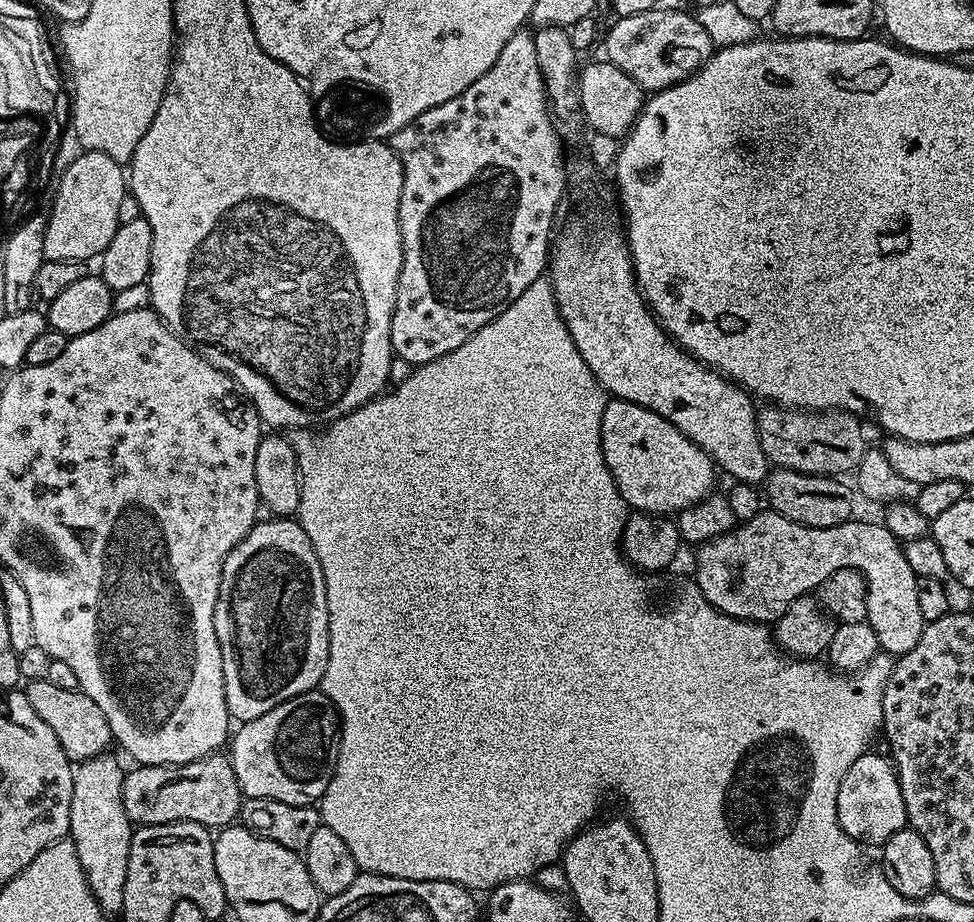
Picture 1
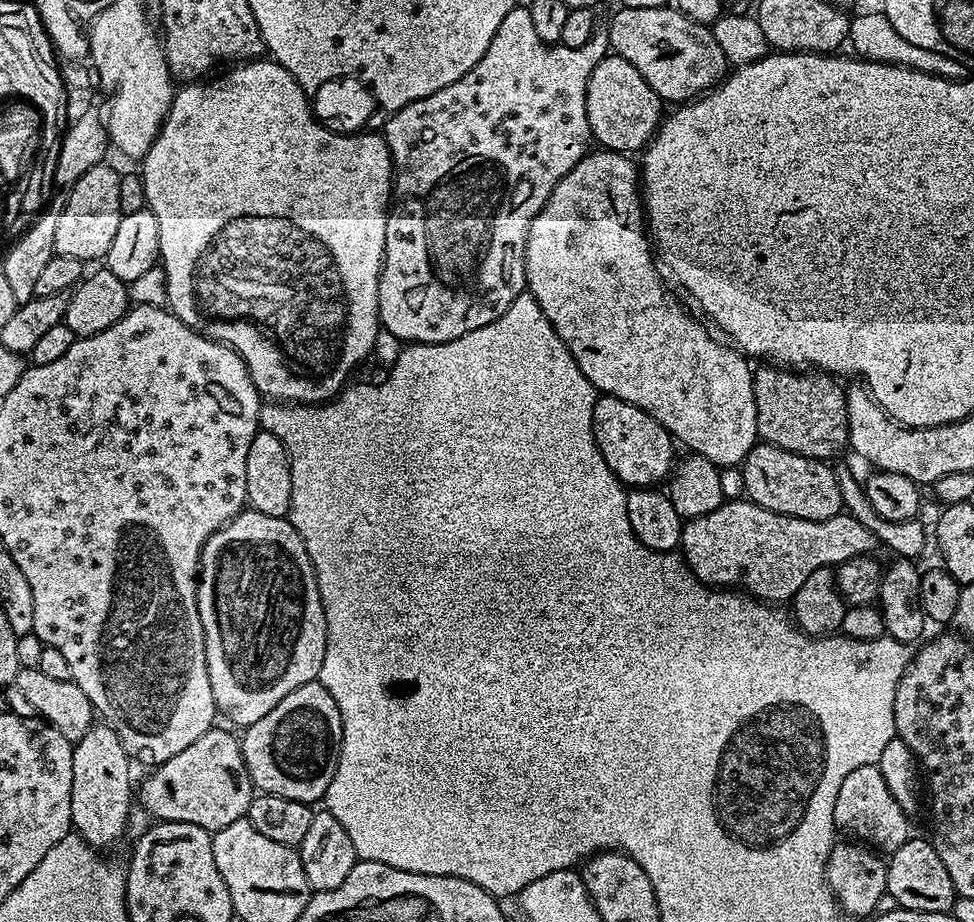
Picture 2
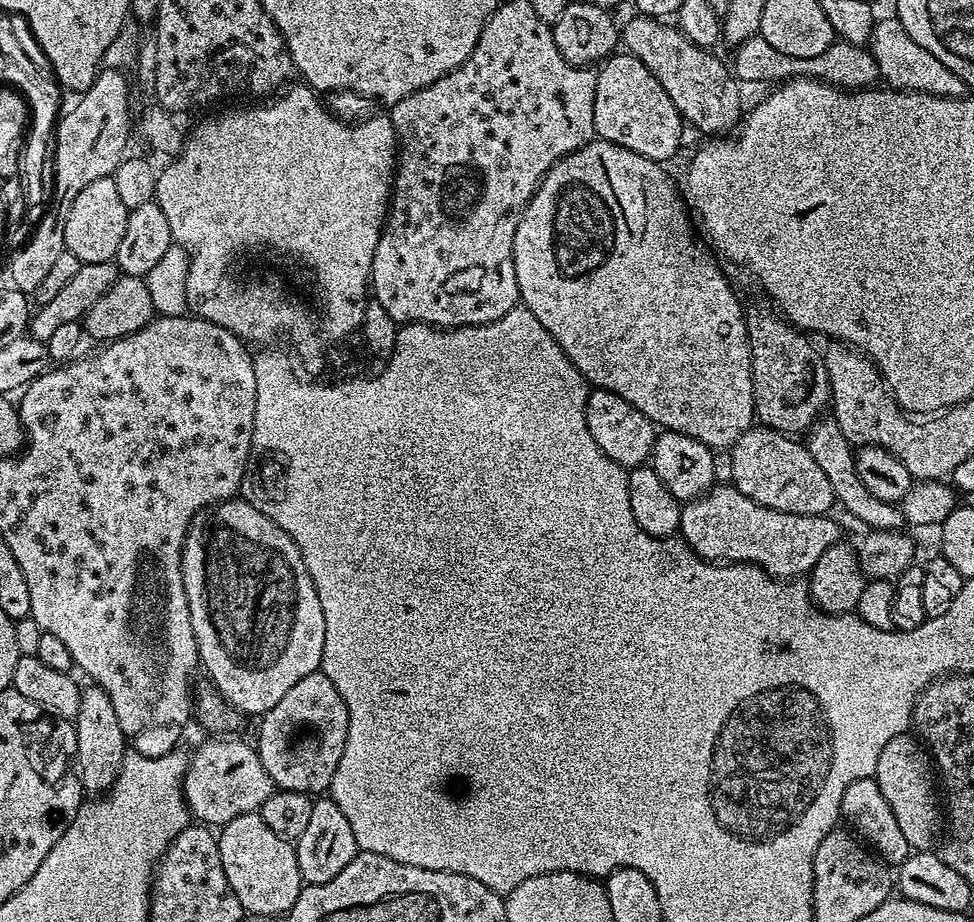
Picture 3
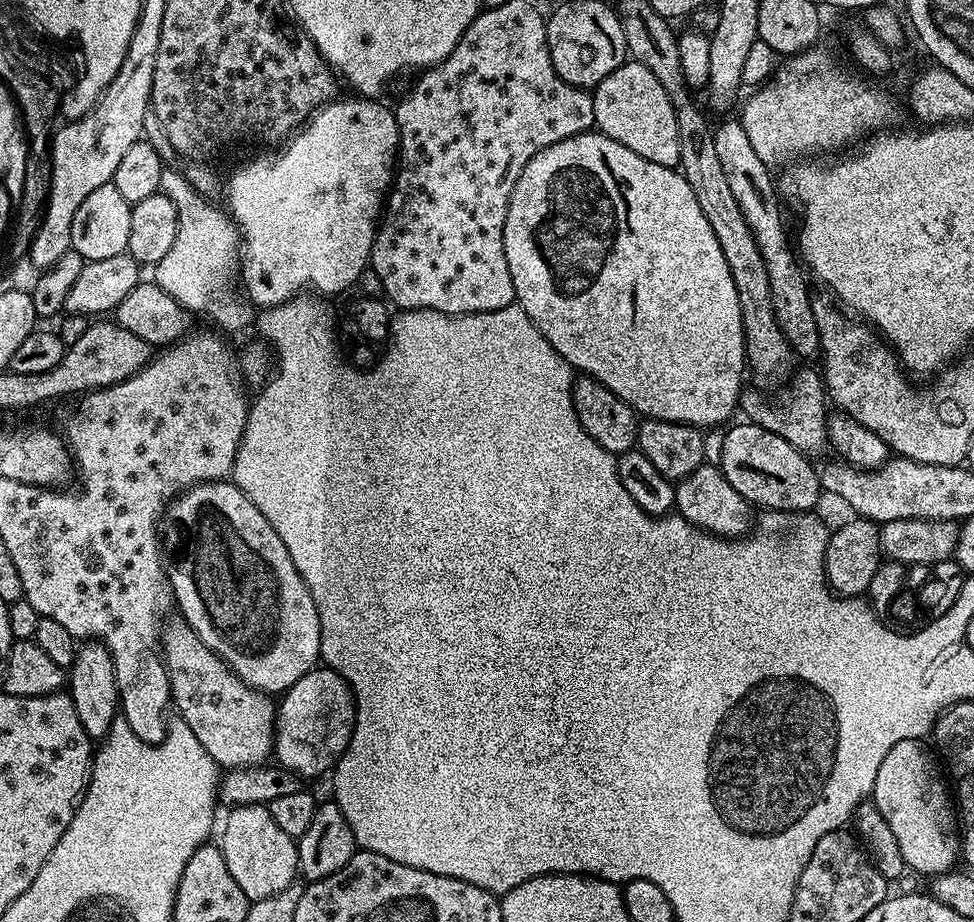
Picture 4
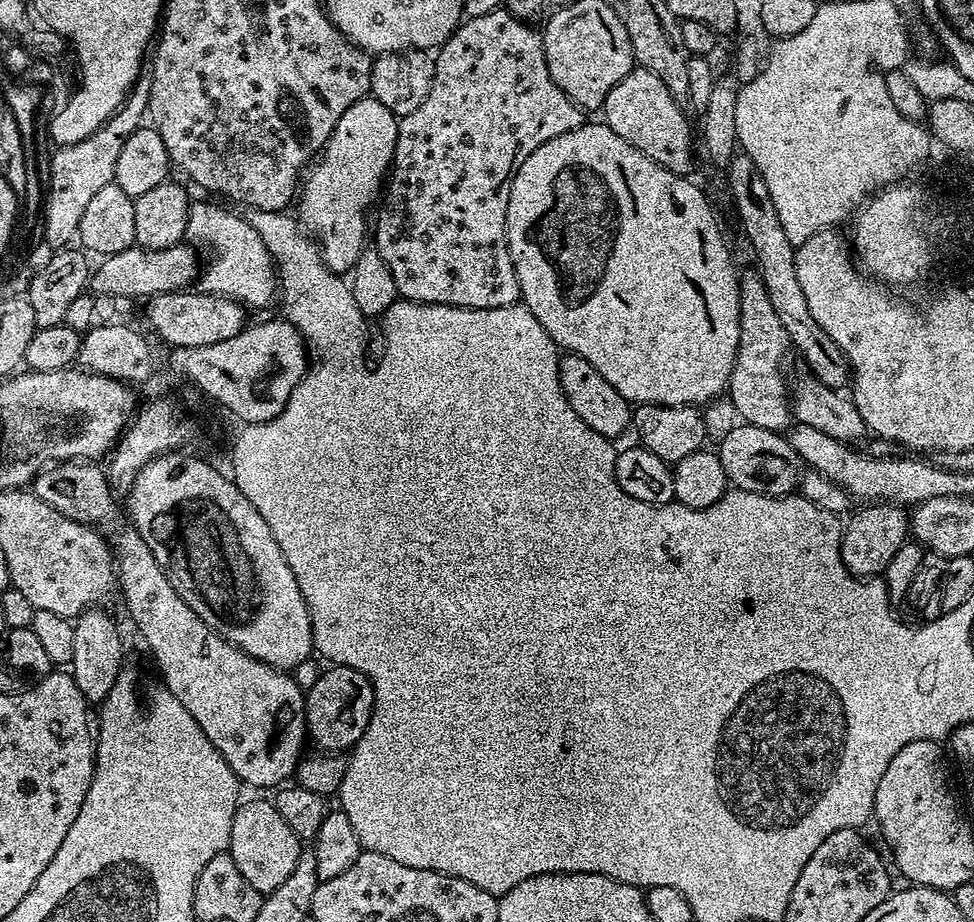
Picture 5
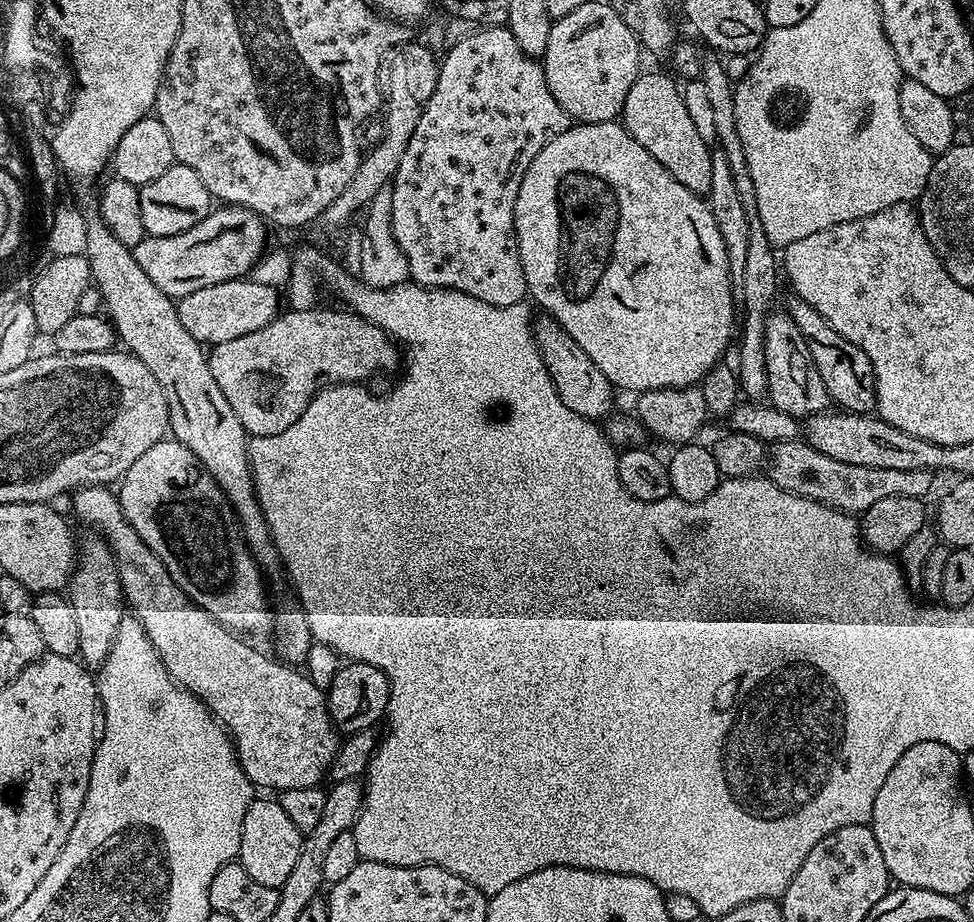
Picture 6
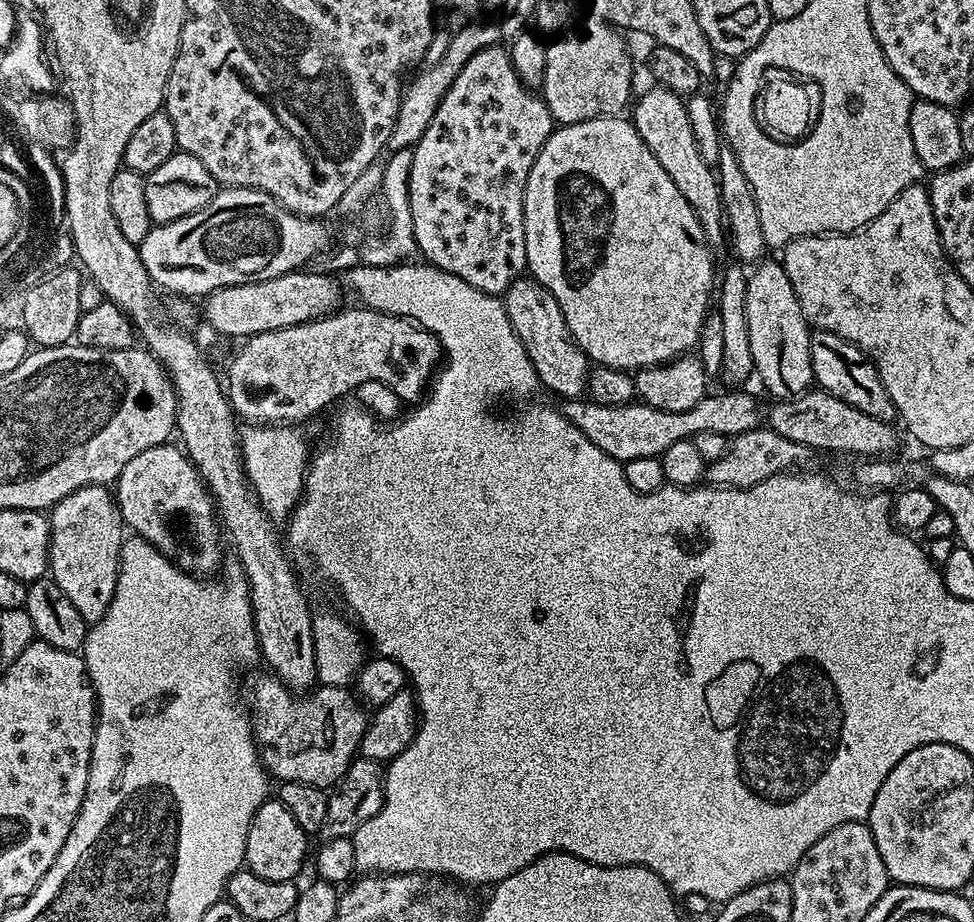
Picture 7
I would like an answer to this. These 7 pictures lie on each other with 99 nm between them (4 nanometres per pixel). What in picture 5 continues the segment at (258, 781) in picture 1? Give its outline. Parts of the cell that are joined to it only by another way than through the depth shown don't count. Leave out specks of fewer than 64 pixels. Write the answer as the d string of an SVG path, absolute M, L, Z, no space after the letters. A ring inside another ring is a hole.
M338 664L328 666L323 672L324 669L309 683L313 684L307 685L306 688L304 697L306 736L311 743L313 740L320 747L317 749L328 754L340 754L355 748L358 738L362 738L372 717L374 690L366 674L353 668Z

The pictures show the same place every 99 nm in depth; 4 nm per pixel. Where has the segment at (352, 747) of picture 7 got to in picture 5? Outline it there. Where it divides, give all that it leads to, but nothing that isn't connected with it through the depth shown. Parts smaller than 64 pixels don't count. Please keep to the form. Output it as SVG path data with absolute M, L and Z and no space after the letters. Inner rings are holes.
M57 462L37 475L30 490L66 518L90 525L108 541L118 592L124 595L128 616L156 659L163 687L190 710L190 718L202 726L202 734L210 738L214 750L222 754L241 785L272 790L291 781L302 759L300 751L306 745L306 692L296 685L295 675L255 660L223 640L190 610L178 590L170 586L170 578L158 566L142 534L130 523L121 505L116 505L117 493L99 463Z

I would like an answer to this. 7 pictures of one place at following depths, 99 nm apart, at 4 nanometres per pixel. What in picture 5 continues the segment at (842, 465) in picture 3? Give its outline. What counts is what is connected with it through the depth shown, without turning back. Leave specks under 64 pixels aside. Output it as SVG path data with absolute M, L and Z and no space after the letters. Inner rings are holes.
M741 271L738 276L740 282L738 354L734 358L734 370L728 379L726 396L732 400L735 409L741 415L743 423L753 424L765 430L783 433L793 423L790 388L786 383L786 372L784 376L783 368L784 355L790 352L790 345L786 330L782 330L782 321L779 320L778 314L770 302L770 294L766 294L766 282L760 277L759 271L751 271Z

